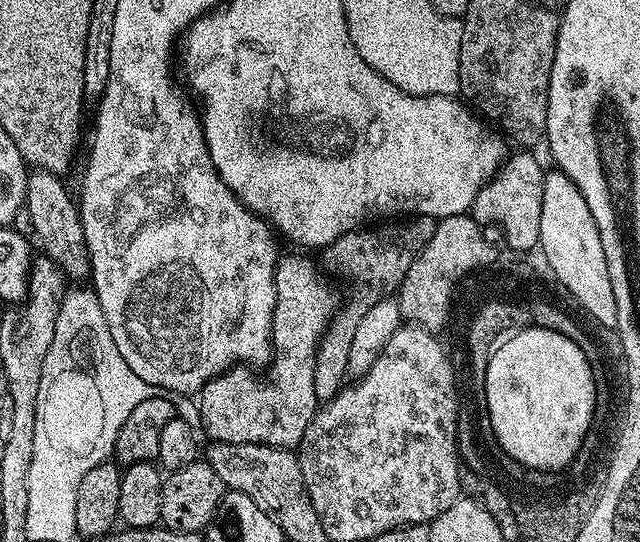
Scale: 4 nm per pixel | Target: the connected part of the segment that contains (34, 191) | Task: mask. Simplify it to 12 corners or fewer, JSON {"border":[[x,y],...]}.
{"border":[[34,169],[24,213],[66,279],[90,277],[78,203]]}

